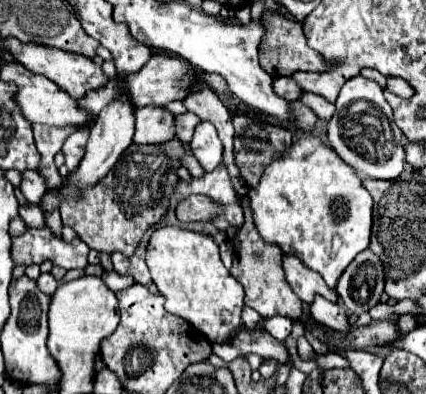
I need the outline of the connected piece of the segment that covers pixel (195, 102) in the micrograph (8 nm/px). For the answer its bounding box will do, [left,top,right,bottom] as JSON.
[183,90,249,196]

